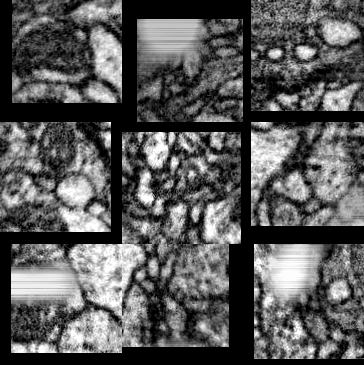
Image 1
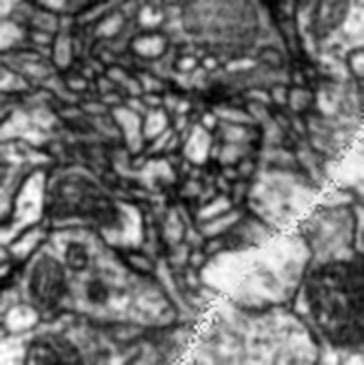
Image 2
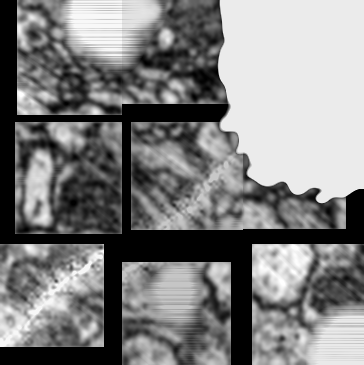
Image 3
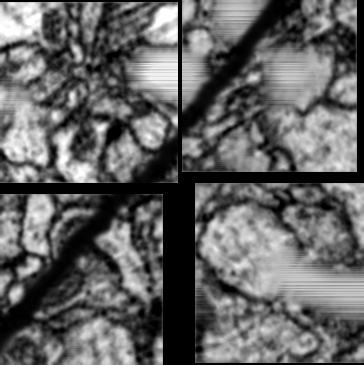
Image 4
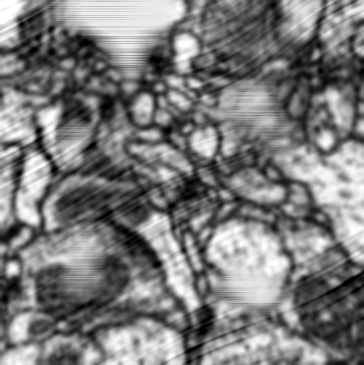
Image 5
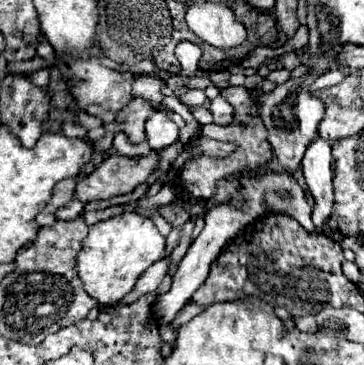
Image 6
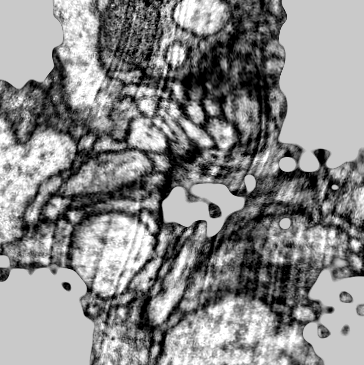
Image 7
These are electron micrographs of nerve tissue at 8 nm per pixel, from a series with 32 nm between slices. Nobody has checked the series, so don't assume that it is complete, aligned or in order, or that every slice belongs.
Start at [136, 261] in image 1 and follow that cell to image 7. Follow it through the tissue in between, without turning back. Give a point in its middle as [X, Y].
[114, 248]

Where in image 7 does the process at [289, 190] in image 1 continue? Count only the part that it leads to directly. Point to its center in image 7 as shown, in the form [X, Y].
[55, 206]

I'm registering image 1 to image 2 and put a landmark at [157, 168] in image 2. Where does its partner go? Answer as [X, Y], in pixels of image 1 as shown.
[193, 163]

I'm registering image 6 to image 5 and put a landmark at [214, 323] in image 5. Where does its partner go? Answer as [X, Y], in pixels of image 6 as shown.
[148, 320]

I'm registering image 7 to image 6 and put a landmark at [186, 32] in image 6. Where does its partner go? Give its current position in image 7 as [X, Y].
[174, 30]

